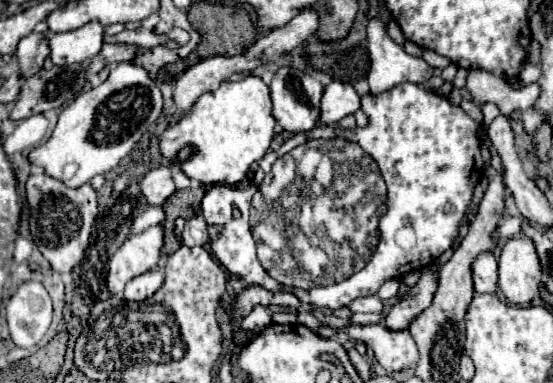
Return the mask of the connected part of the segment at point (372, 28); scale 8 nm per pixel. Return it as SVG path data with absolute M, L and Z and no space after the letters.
M370 18L368 20L368 50L370 50L370 72L368 72L368 82L370 82L370 92L372 94L380 94L400 82L414 82L414 84L420 84L420 82L426 82L434 68L428 66L422 58L414 58L410 54L404 52L402 46L398 46L386 32L386 26L382 24L380 18Z

